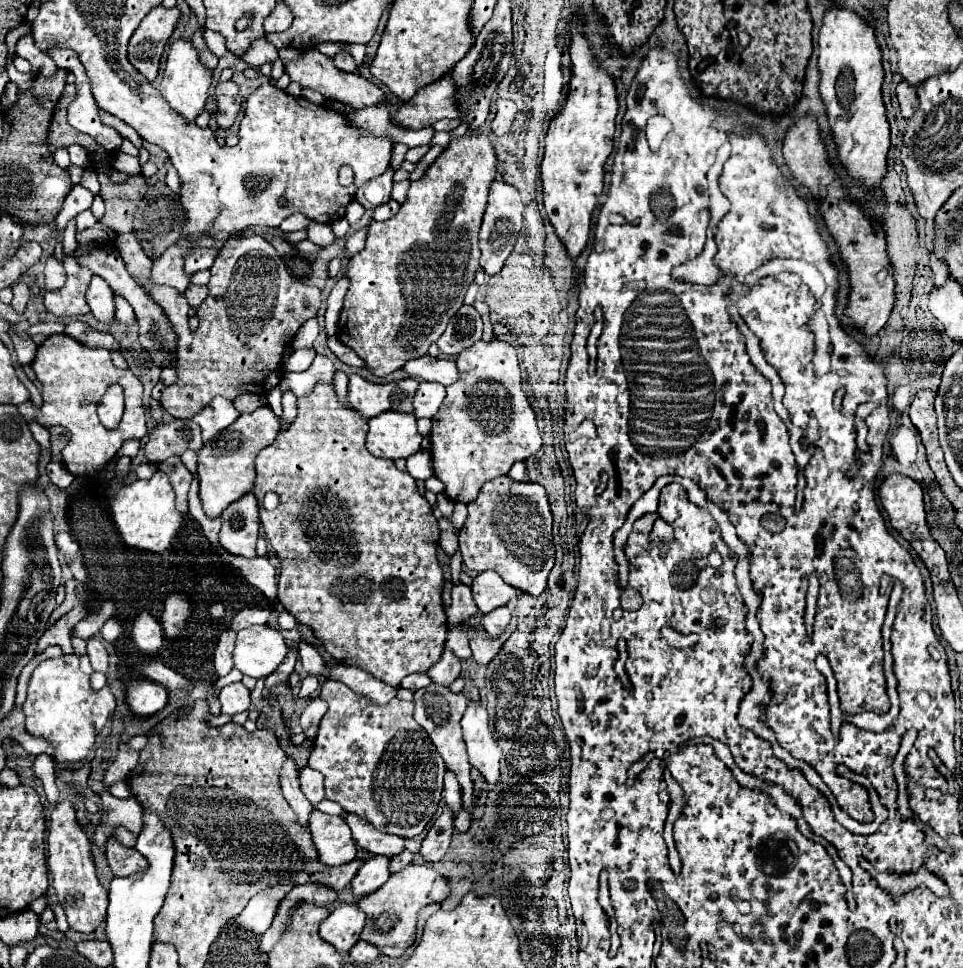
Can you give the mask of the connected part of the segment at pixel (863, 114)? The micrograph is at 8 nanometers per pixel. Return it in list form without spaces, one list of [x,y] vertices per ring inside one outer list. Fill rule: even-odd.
[[[833,6],[825,12],[819,34],[819,70],[819,90],[827,106],[839,158],[851,178],[865,182],[869,188],[875,188],[885,176],[885,158],[889,152],[889,124],[881,96],[885,74],[875,30],[853,10]]]

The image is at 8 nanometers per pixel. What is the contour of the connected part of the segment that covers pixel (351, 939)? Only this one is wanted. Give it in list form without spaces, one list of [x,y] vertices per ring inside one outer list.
[[[341,904],[321,924],[319,934],[325,942],[335,946],[339,952],[349,952],[359,942],[365,920],[367,916],[359,906]]]

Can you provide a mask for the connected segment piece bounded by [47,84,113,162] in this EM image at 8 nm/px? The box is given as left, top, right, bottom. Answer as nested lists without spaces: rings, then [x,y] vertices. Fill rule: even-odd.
[[[67,84],[65,92],[63,92],[59,104],[57,104],[53,122],[49,126],[49,138],[47,138],[49,150],[55,152],[57,148],[67,148],[71,144],[81,144],[91,154],[93,162],[111,162],[113,154],[105,154],[105,150],[101,150],[97,146],[97,142],[93,142],[93,138],[73,130],[73,126],[69,126],[69,122],[67,122],[67,106],[73,102],[73,98],[75,98],[75,86]]]

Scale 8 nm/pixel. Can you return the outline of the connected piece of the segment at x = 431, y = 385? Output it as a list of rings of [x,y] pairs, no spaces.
[[[421,382],[413,406],[415,406],[415,418],[433,418],[445,398],[445,386],[435,382]]]

